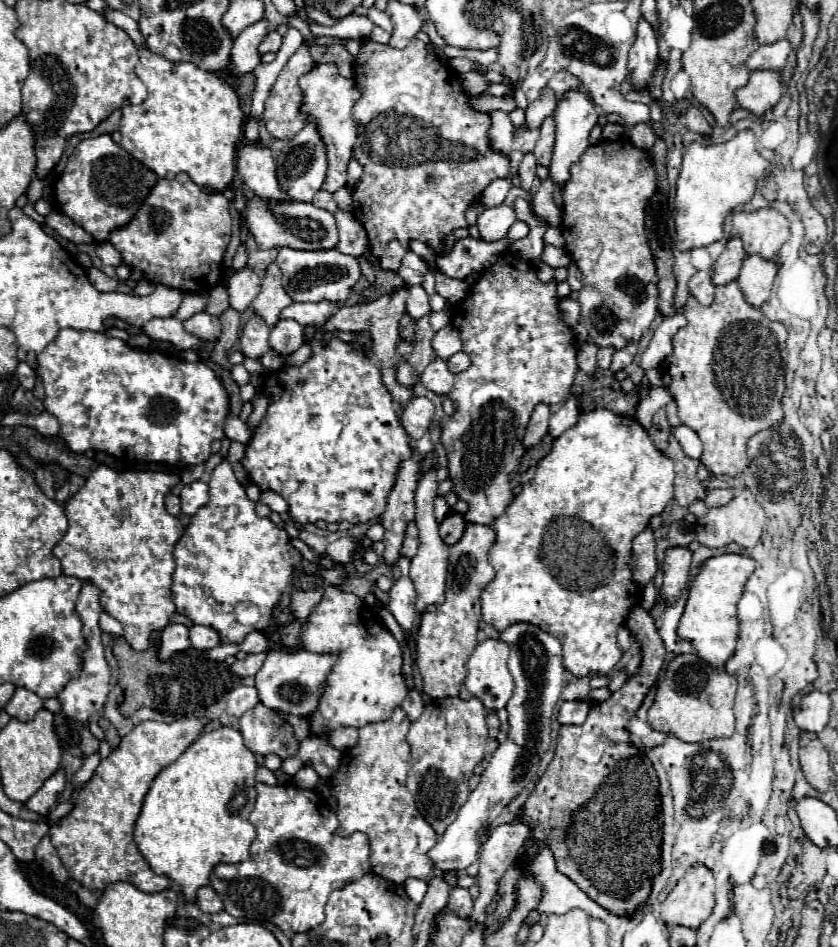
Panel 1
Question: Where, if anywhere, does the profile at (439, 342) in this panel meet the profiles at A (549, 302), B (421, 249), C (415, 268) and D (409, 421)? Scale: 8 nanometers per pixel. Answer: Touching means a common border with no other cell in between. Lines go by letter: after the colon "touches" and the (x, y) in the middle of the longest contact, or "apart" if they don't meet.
A: touches (459, 335)
B: apart
C: apart
D: apart

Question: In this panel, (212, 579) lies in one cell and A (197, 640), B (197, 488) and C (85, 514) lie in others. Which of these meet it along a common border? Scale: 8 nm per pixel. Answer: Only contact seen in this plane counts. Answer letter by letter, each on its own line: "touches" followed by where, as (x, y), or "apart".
A: touches (212, 628)
B: touches (208, 499)
C: touches (174, 570)

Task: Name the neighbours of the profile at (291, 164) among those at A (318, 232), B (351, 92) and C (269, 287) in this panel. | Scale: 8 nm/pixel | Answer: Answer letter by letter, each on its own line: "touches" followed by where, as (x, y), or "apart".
A: touches (301, 201)
B: touches (325, 149)
C: apart

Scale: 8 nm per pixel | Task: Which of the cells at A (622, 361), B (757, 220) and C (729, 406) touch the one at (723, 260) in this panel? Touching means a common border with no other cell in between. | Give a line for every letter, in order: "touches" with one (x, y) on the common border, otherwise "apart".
A: apart
B: touches (743, 246)
C: touches (726, 283)

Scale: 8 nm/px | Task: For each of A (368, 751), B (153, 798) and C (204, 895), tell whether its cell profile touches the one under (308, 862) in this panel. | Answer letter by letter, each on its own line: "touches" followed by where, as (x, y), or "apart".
A: touches (352, 833)
B: touches (238, 861)
C: touches (217, 895)

